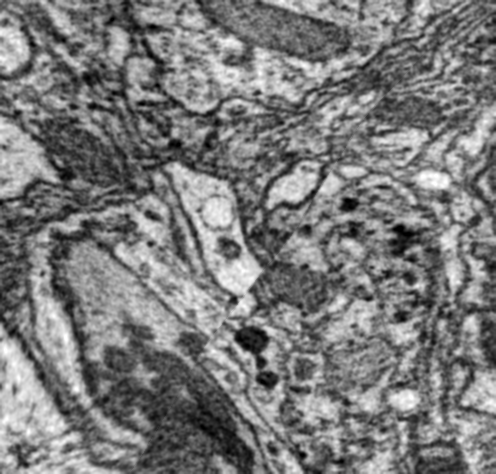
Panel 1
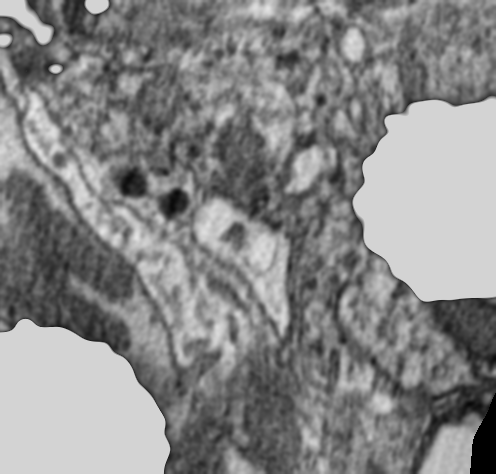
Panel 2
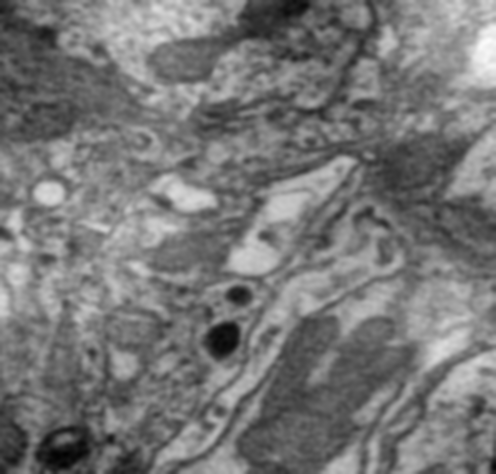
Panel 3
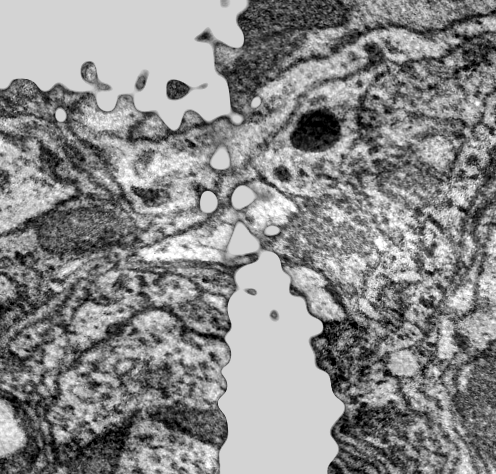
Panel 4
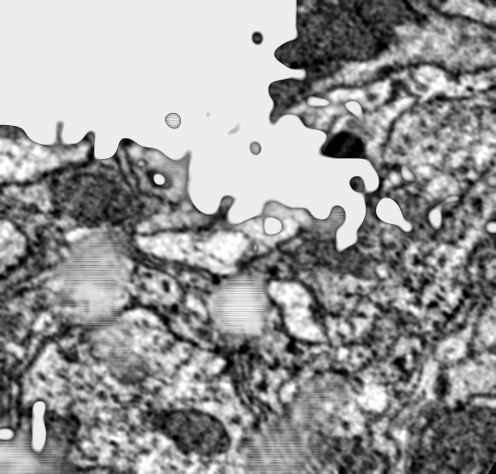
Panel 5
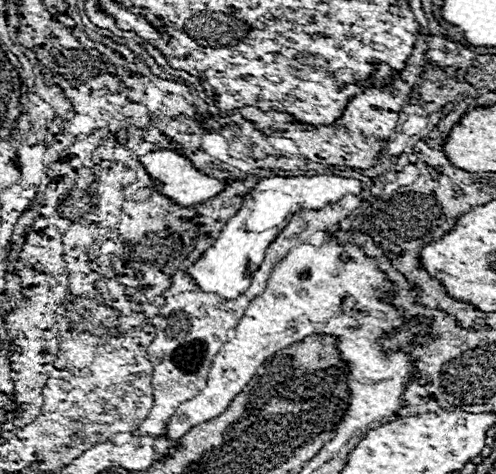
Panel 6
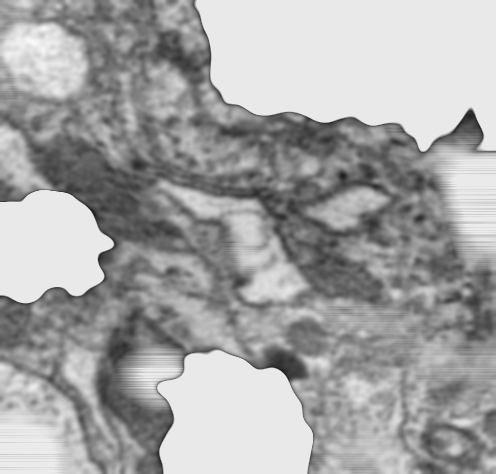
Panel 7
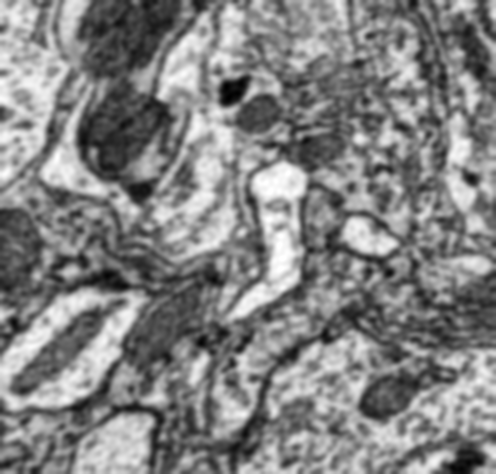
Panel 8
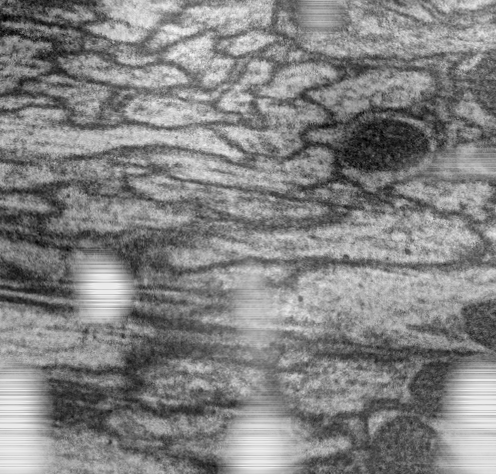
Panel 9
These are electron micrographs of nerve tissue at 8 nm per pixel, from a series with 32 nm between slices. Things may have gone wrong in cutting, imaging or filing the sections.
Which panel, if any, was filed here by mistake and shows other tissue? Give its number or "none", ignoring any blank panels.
9

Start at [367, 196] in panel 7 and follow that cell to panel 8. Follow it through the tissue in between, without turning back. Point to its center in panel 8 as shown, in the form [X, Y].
[363, 235]

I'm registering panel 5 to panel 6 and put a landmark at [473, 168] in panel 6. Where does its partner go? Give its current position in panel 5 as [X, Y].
[10, 223]

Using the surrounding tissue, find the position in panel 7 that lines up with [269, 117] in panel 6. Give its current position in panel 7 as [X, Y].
[258, 126]

